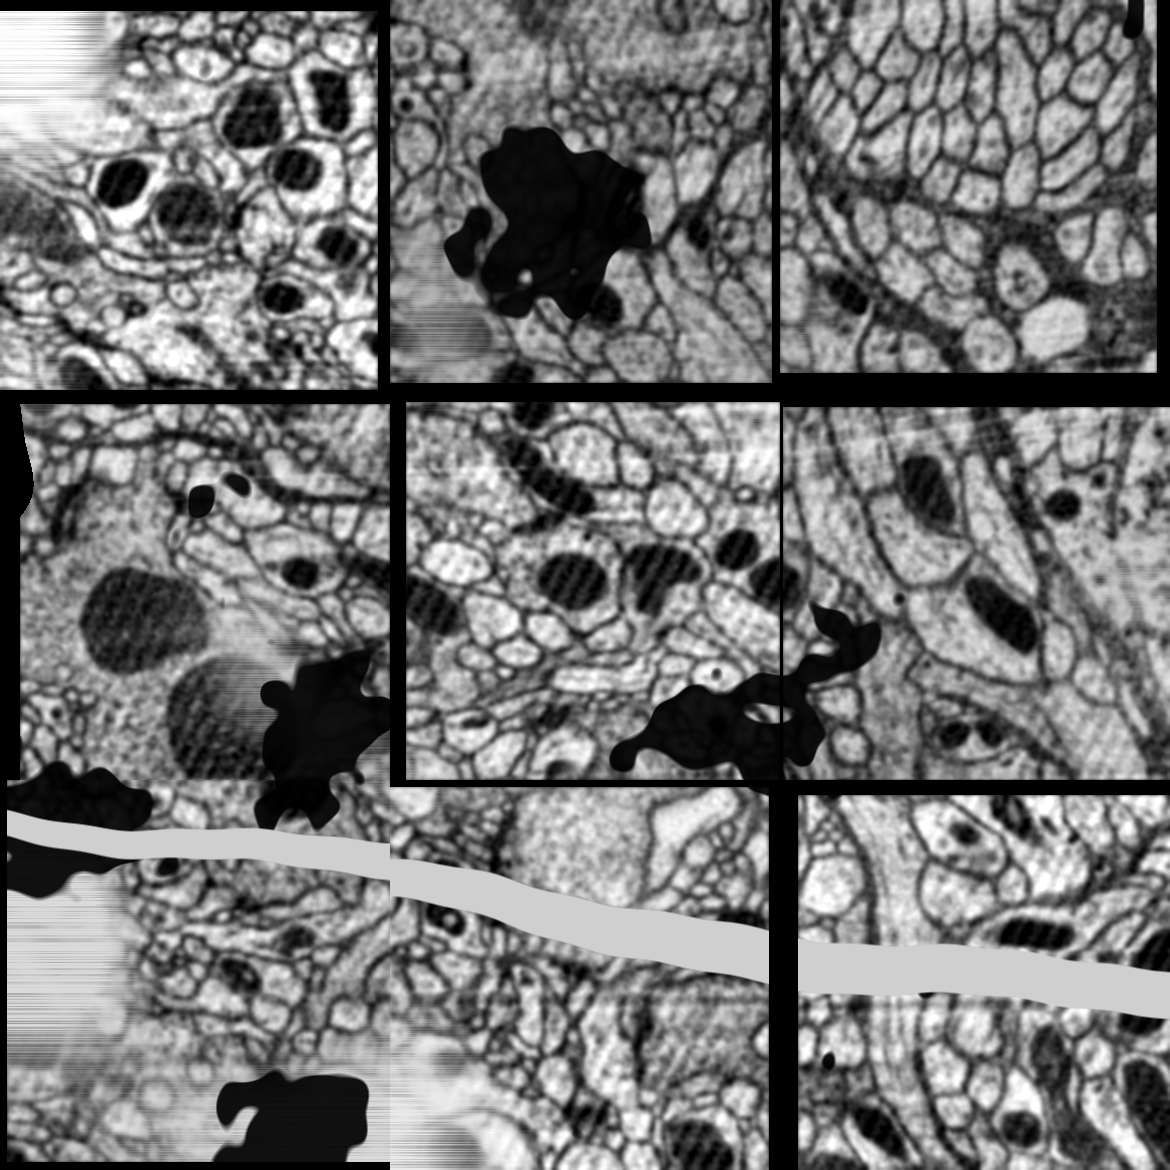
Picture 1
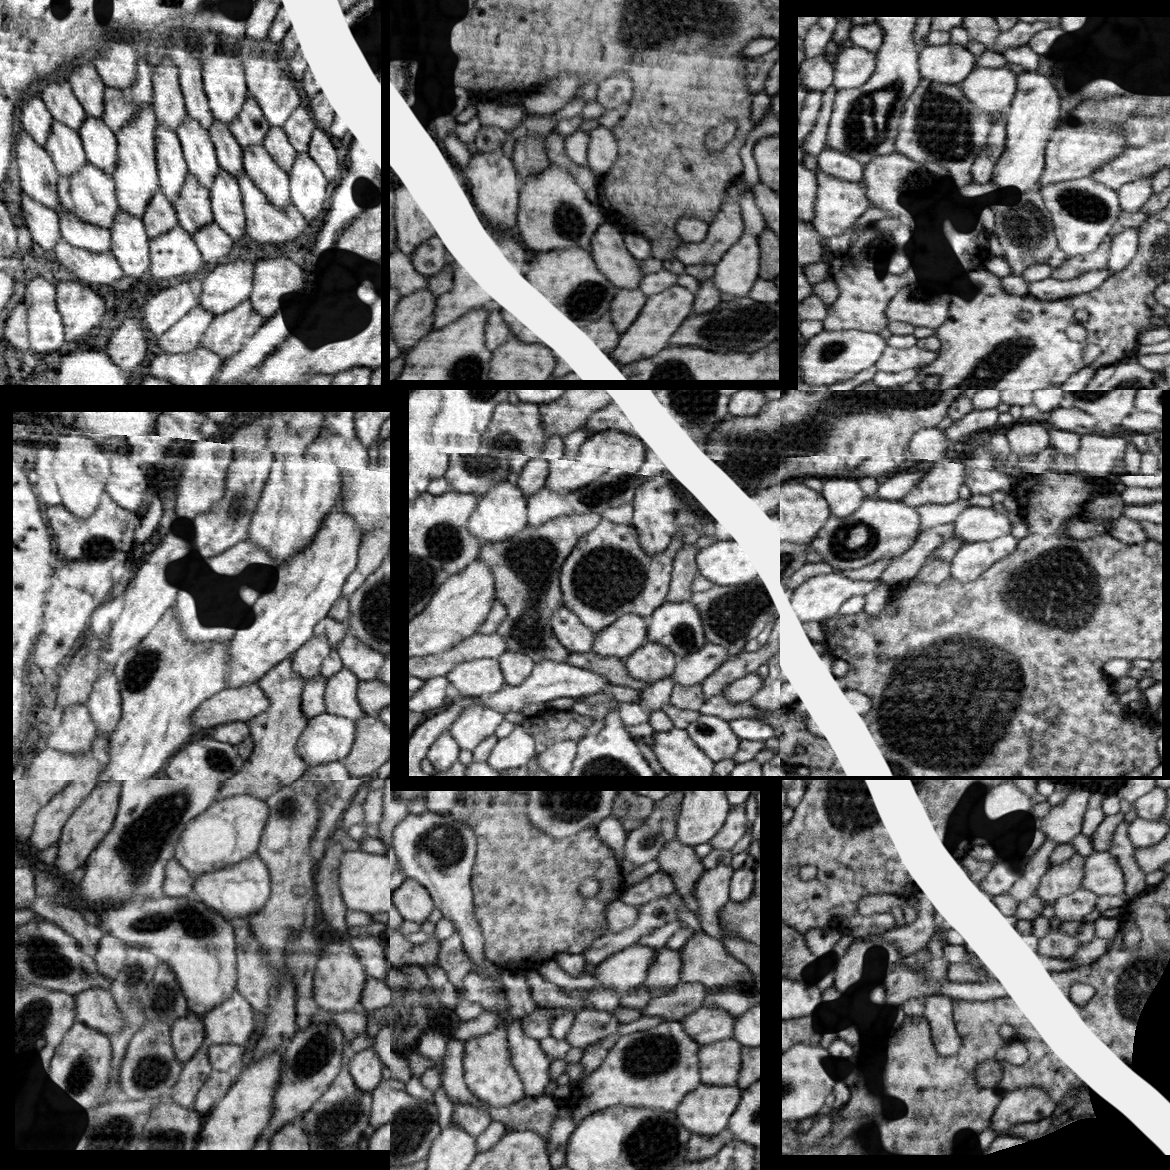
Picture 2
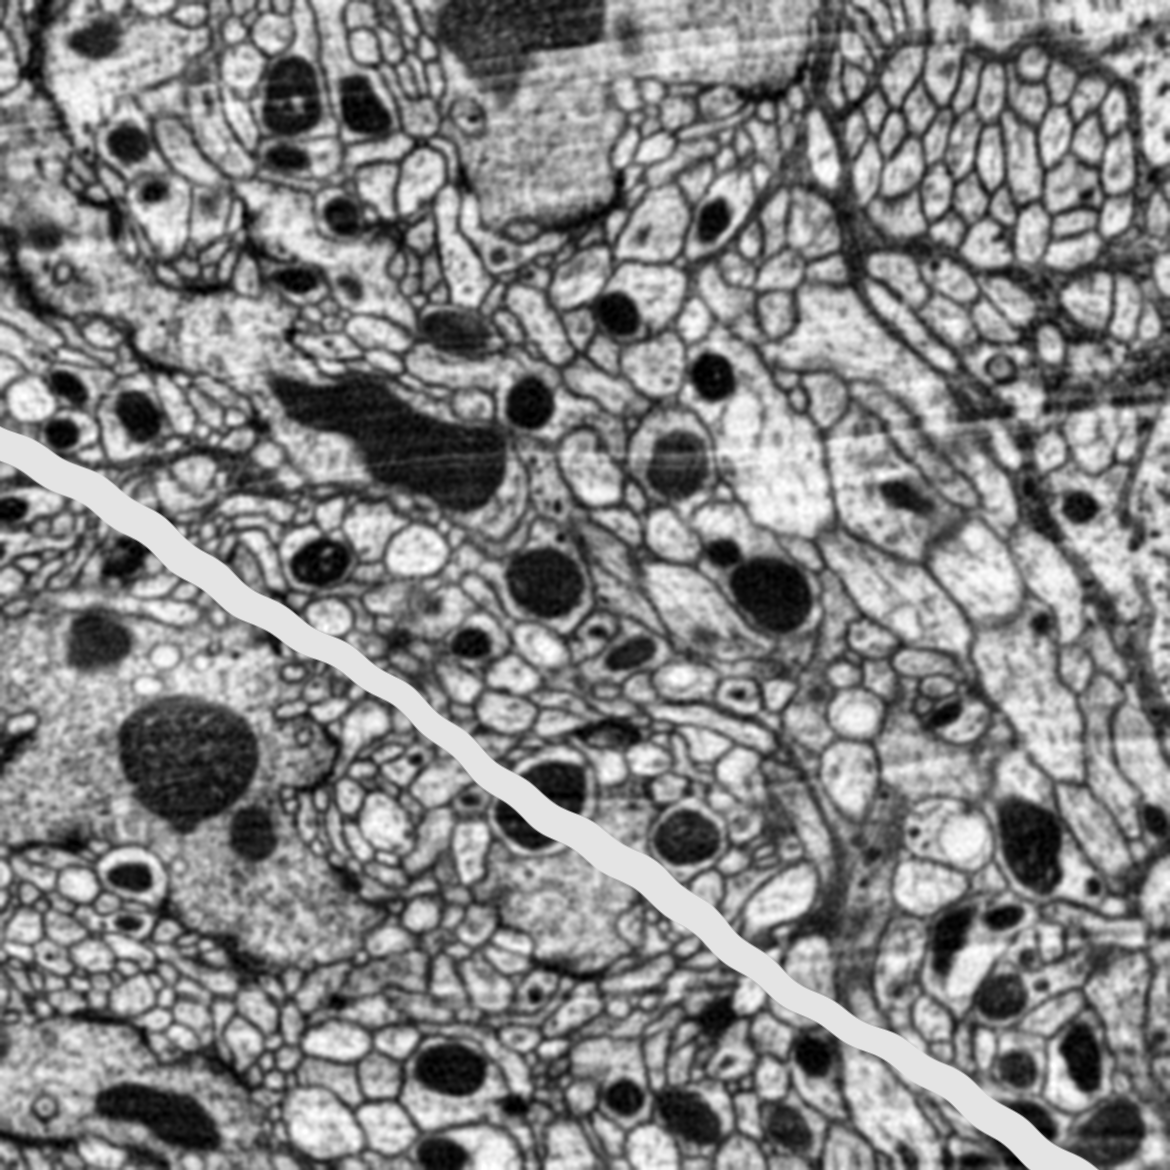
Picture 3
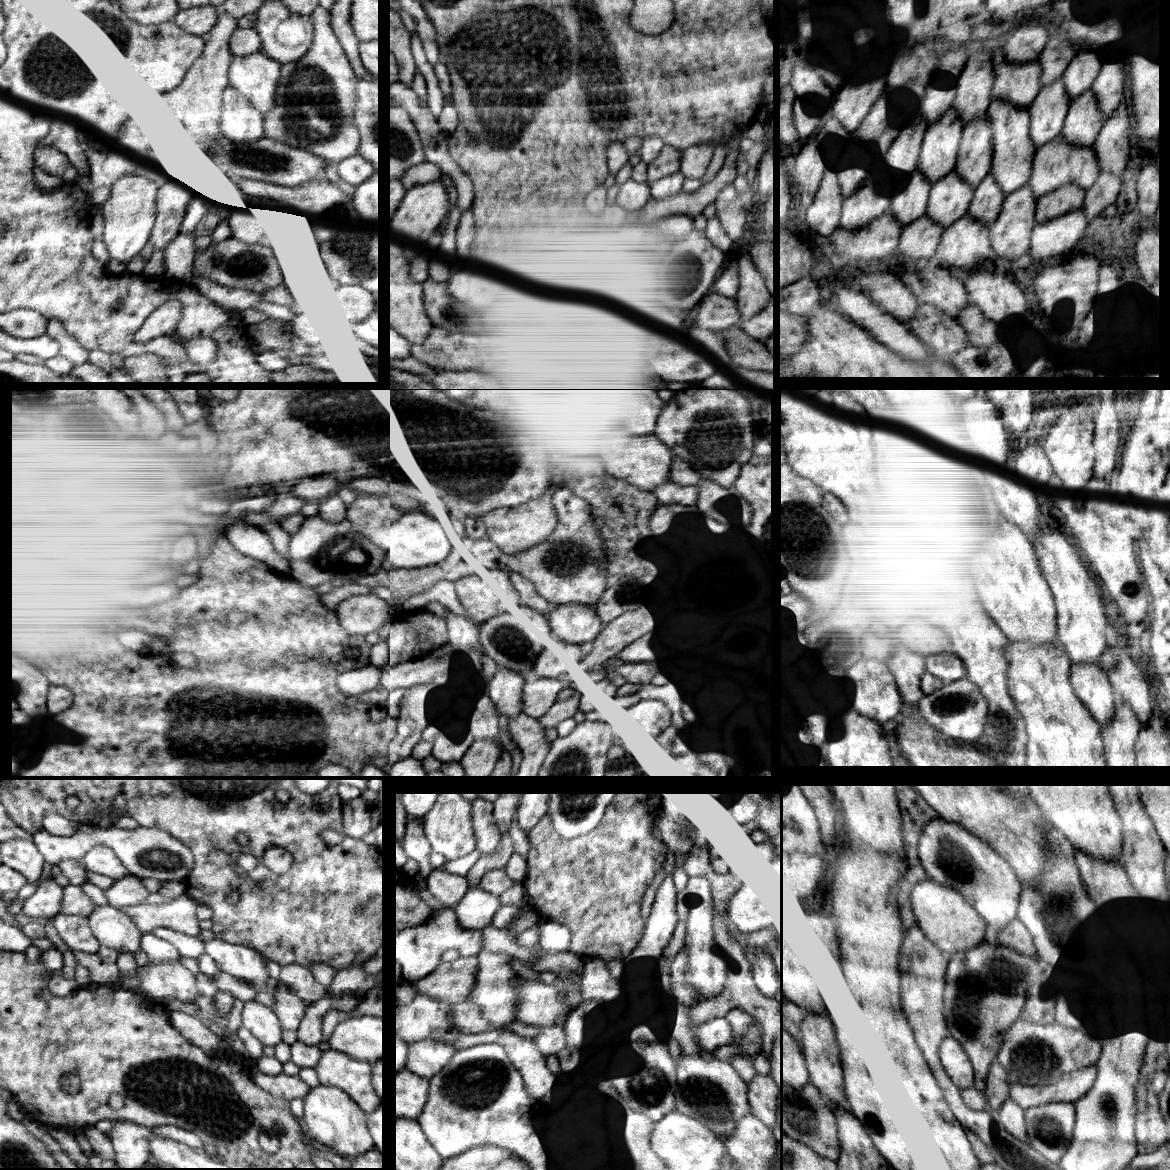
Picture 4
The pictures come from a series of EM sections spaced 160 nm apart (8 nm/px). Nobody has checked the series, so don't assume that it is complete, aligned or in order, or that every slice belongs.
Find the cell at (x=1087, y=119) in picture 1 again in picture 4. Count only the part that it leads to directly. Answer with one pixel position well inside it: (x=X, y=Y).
(x=1055, y=164)

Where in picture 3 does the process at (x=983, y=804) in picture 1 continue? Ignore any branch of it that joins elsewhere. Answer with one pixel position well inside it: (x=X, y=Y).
(x=1042, y=861)

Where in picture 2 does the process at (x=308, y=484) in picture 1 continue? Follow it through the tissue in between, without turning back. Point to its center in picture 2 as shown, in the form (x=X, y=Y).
(x=975, y=420)

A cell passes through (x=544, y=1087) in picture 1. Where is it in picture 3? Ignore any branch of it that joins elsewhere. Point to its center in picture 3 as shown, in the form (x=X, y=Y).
(x=617, y=1064)

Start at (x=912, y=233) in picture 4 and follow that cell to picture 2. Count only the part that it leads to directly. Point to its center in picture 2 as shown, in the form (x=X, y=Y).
(x=214, y=244)

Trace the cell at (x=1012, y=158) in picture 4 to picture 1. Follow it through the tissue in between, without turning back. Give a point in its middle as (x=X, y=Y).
(x=1017, y=101)

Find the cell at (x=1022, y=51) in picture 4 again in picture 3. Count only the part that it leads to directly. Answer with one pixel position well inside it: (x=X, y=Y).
(x=1033, y=62)

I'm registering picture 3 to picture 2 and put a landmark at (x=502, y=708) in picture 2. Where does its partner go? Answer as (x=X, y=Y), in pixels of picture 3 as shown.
(x=665, y=719)

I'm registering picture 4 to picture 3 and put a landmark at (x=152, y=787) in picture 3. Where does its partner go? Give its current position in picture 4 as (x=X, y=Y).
(x=204, y=765)

